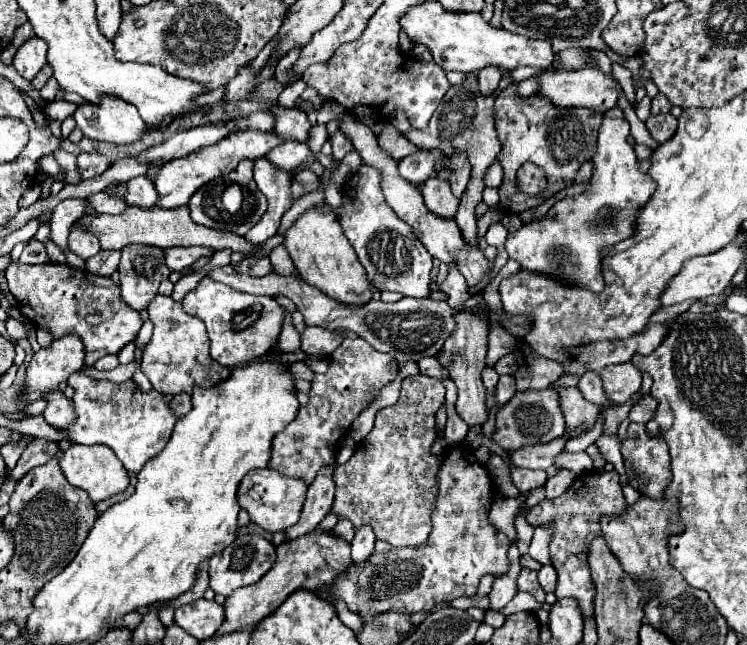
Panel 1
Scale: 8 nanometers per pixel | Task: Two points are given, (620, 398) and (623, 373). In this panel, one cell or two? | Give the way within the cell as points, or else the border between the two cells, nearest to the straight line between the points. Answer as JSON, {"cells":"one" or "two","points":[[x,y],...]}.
{"cells":"one","points":[[623,396]]}

